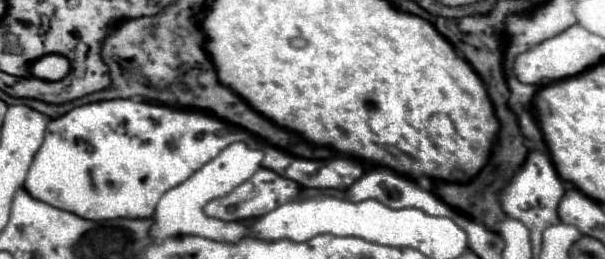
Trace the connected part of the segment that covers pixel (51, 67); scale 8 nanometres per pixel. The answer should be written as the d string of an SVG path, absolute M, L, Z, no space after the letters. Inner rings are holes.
M49 54L49 56L43 56L37 62L33 62L29 70L33 76L43 78L43 80L63 80L69 74L71 64L65 56Z

